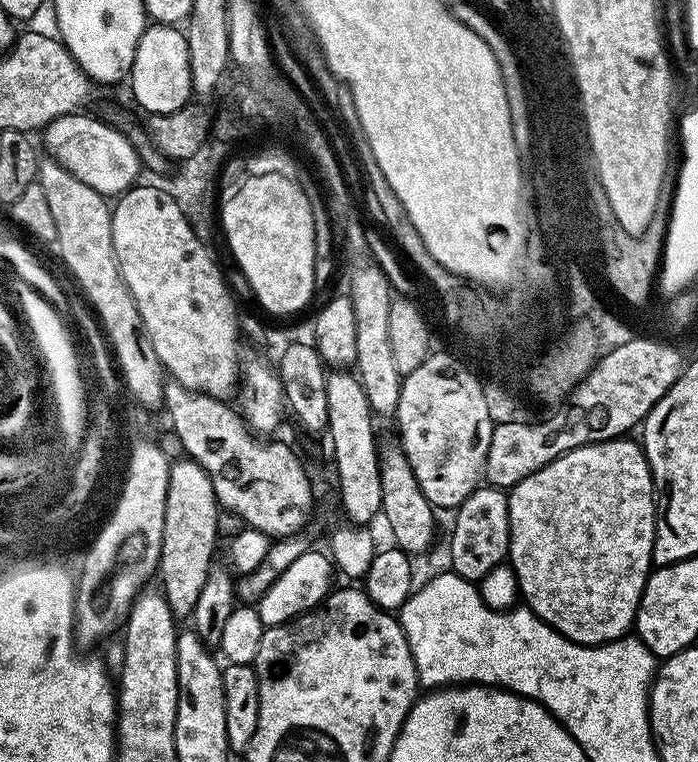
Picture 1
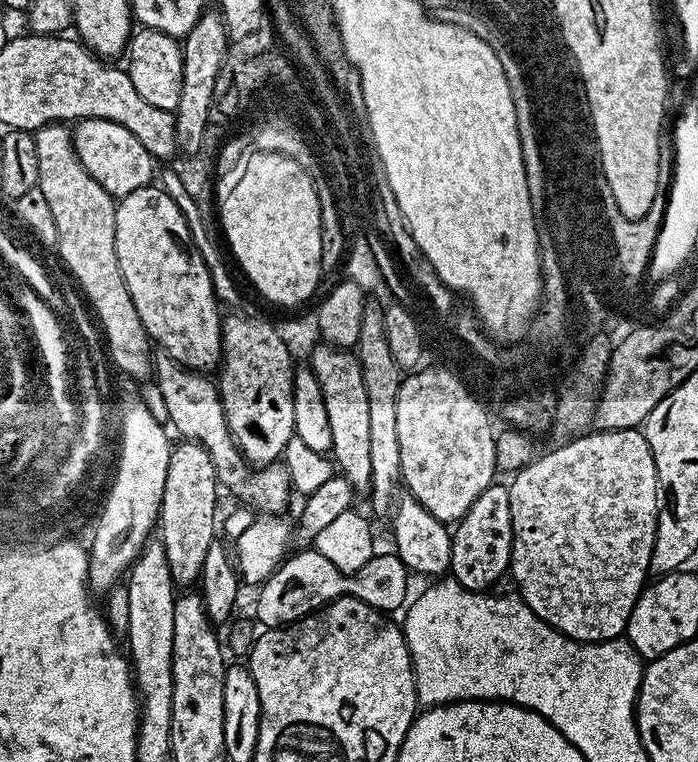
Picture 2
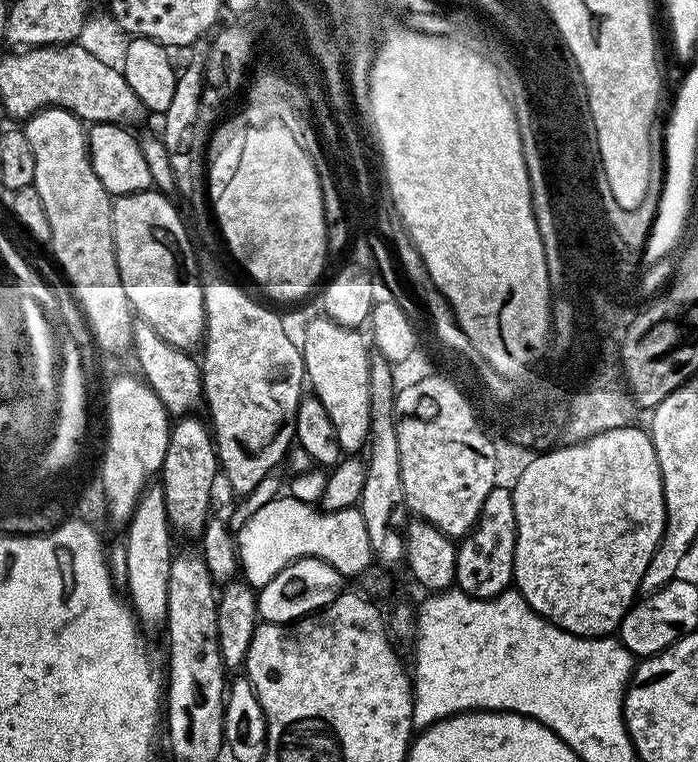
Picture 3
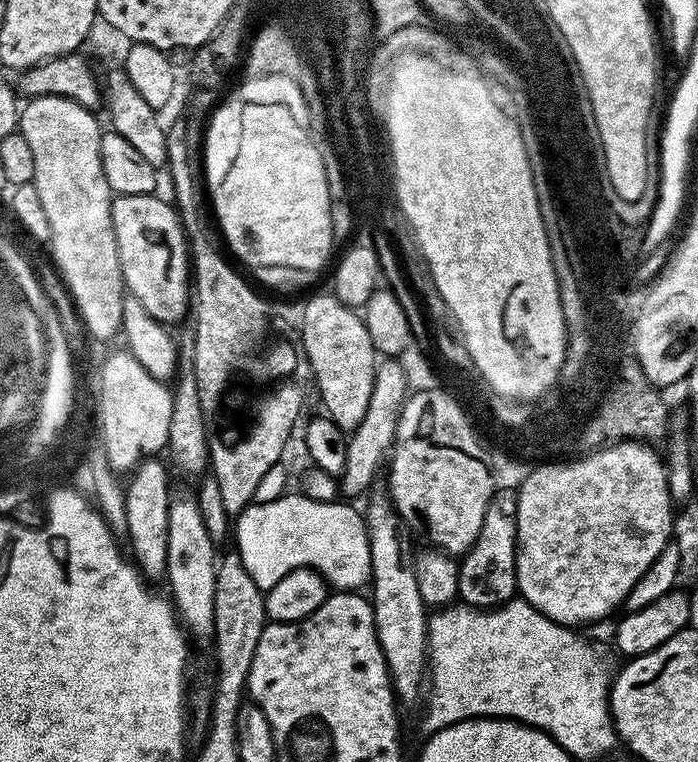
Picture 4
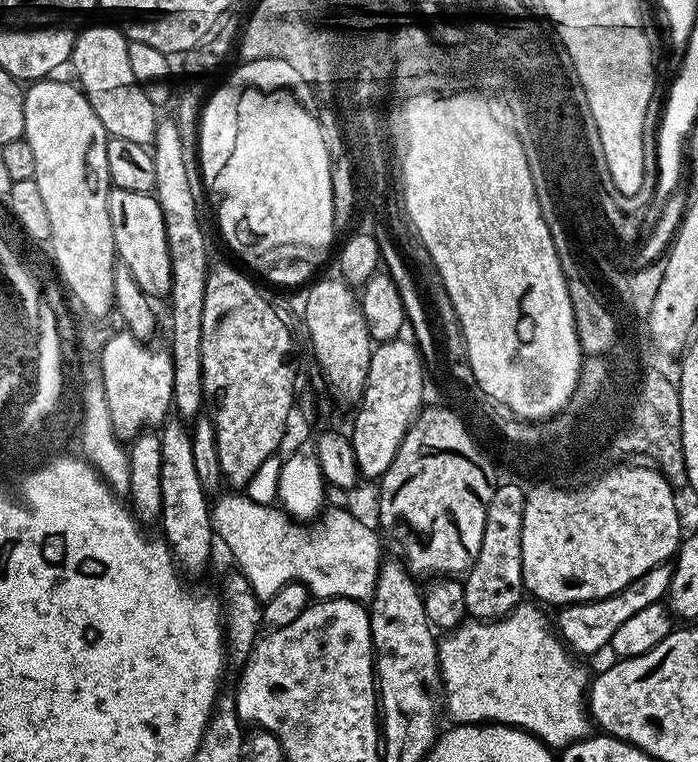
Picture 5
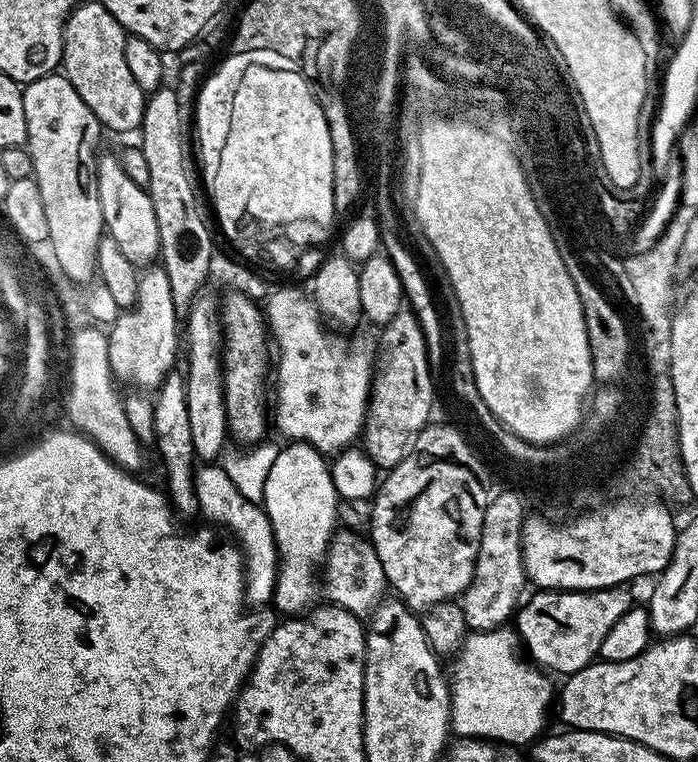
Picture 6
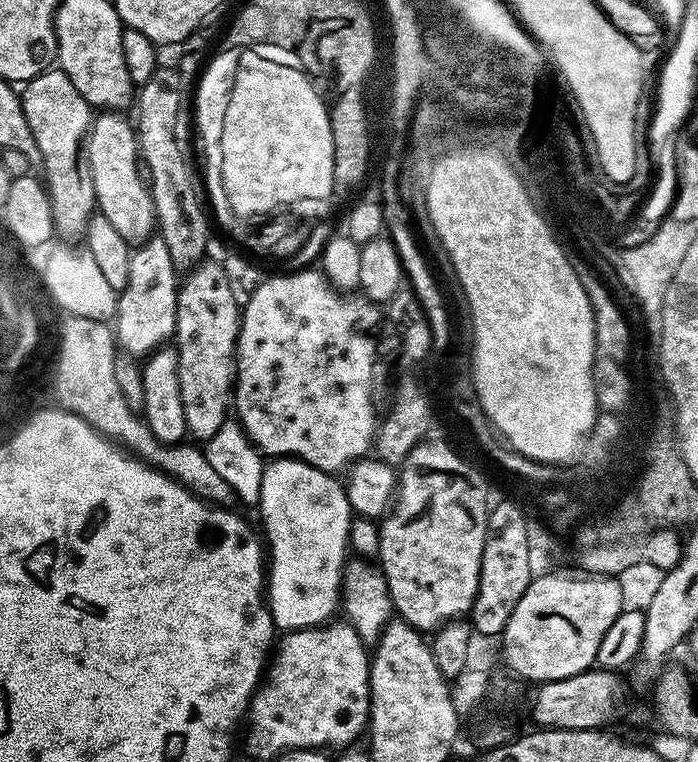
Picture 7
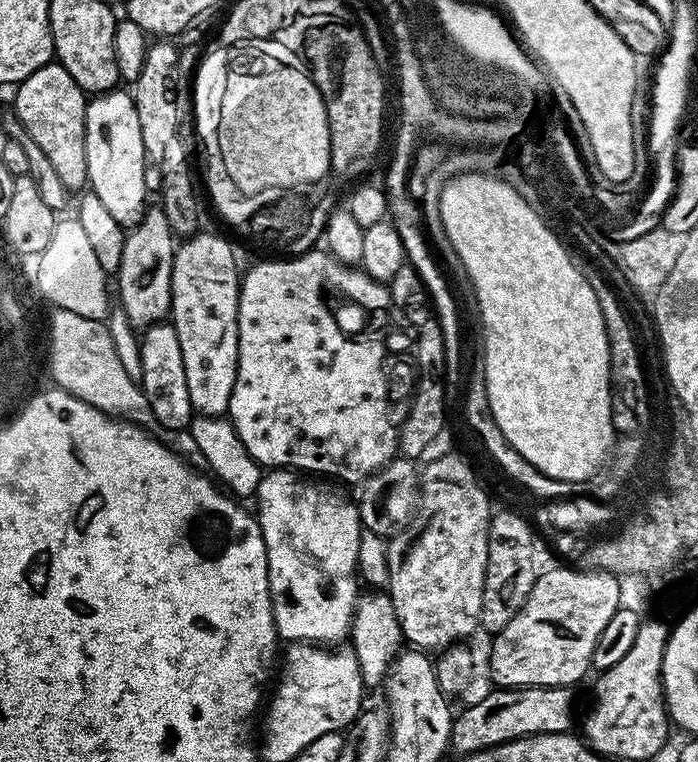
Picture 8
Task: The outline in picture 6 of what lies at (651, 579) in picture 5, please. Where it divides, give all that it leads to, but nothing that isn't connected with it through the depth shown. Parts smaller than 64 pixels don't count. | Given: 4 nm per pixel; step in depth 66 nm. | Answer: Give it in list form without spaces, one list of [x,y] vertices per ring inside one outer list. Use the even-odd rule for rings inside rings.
[[[621,586],[618,588],[599,588],[597,592],[537,591],[535,593],[537,596],[530,597],[531,595],[529,595],[527,597],[527,600],[529,599],[528,605],[526,605],[526,600],[523,607],[515,613],[515,631],[521,639],[527,655],[541,669],[552,674],[556,674],[556,671],[564,672],[563,674],[577,672],[597,659],[602,642],[606,638],[606,634],[610,634],[614,622],[618,622],[618,618],[622,618],[622,614],[626,614],[628,609],[633,607],[634,600],[632,600],[631,594],[627,592],[628,590],[627,587]]]

